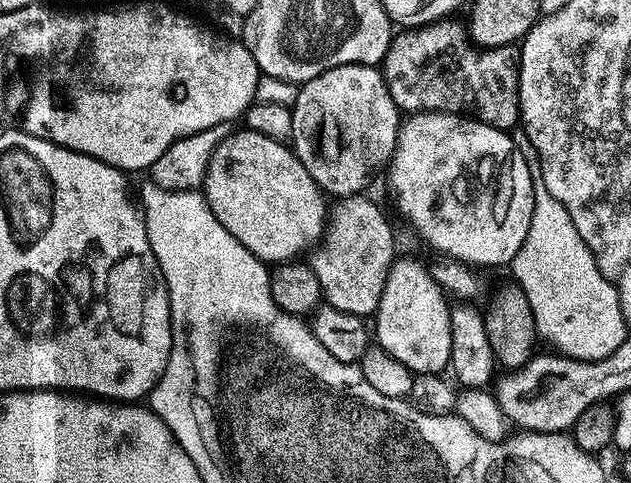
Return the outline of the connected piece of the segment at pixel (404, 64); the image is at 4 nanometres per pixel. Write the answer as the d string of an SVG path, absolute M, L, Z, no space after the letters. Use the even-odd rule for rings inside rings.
M455 18L436 20L434 24L422 24L420 28L408 28L400 33L400 36L398 33L392 39L381 65L384 82L400 113L457 112L504 130L510 130L520 123L518 47L480 50L473 43L468 29L464 25L462 28Z

